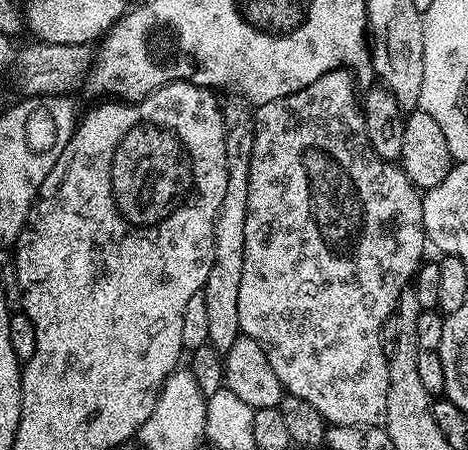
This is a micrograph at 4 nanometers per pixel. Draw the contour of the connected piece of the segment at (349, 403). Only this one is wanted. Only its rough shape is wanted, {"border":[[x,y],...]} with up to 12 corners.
{"border":[[352,72],[254,108],[240,332],[383,427],[424,196]]}

